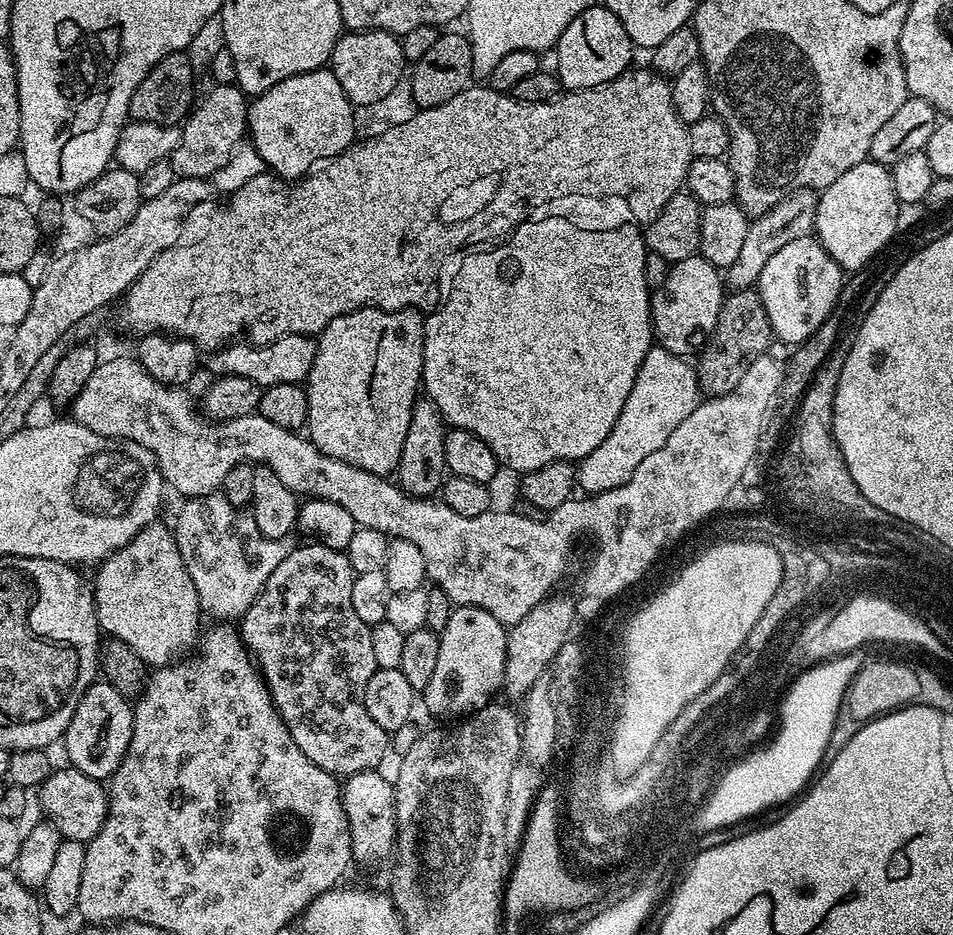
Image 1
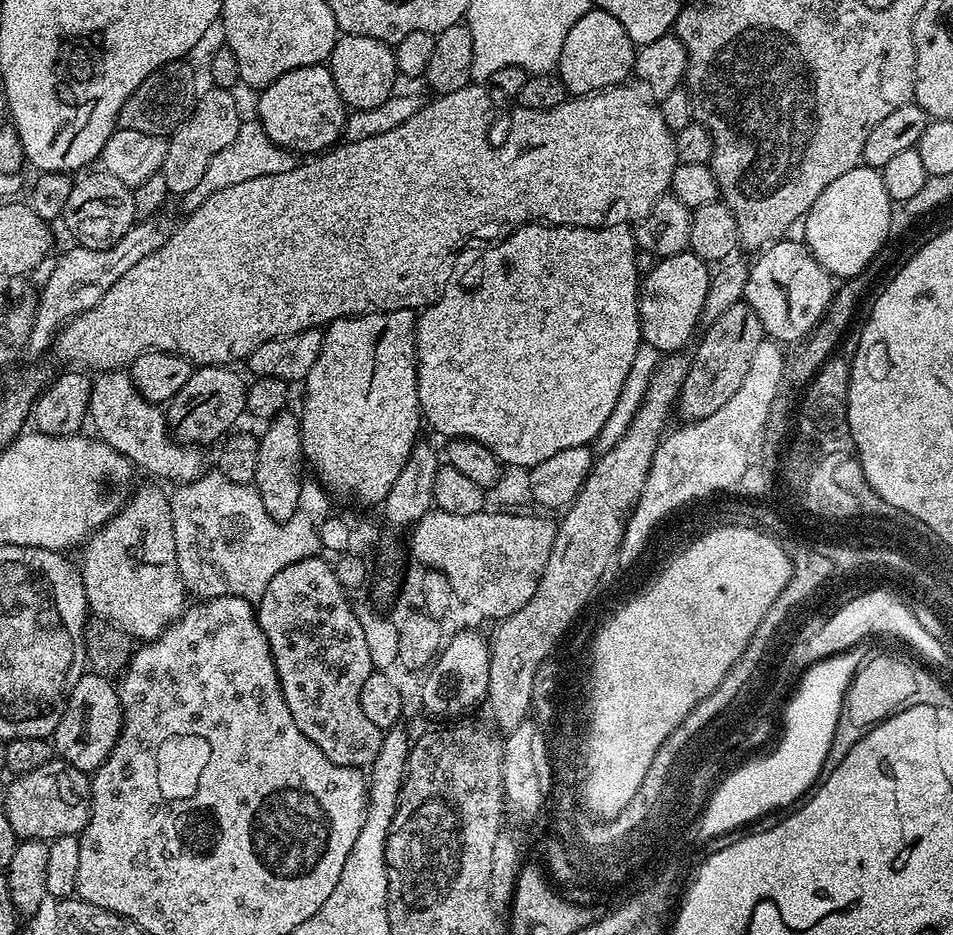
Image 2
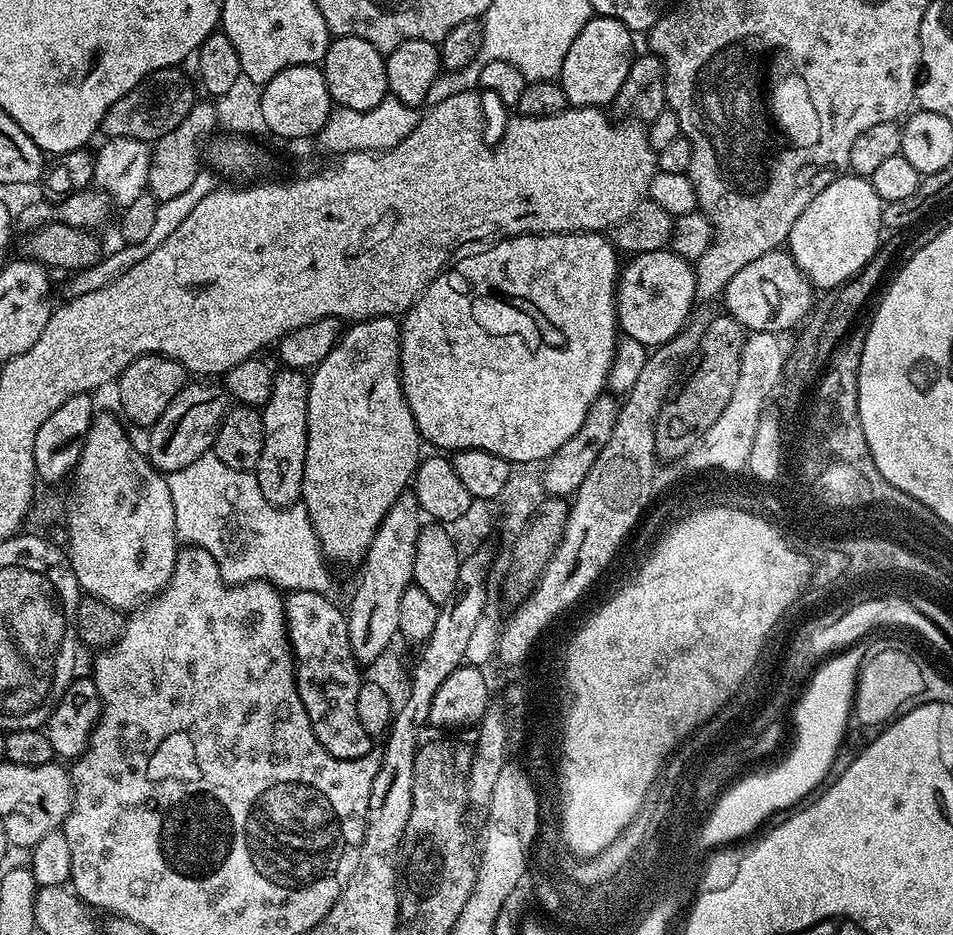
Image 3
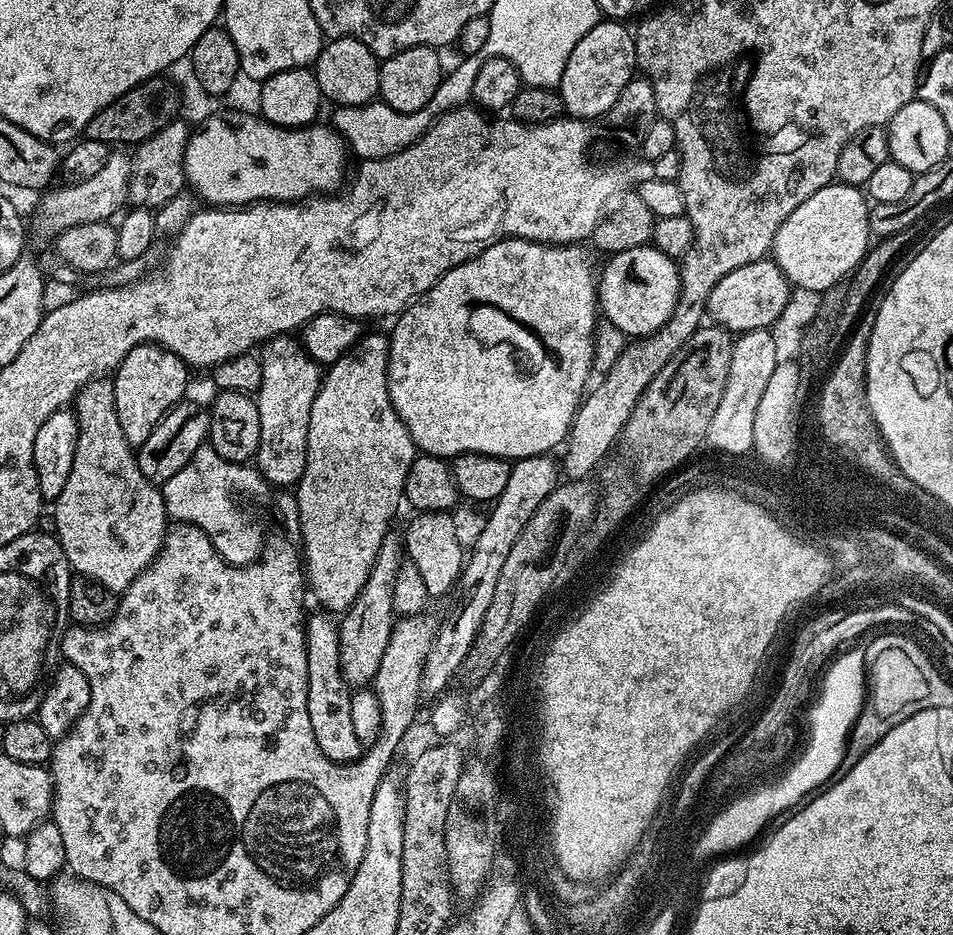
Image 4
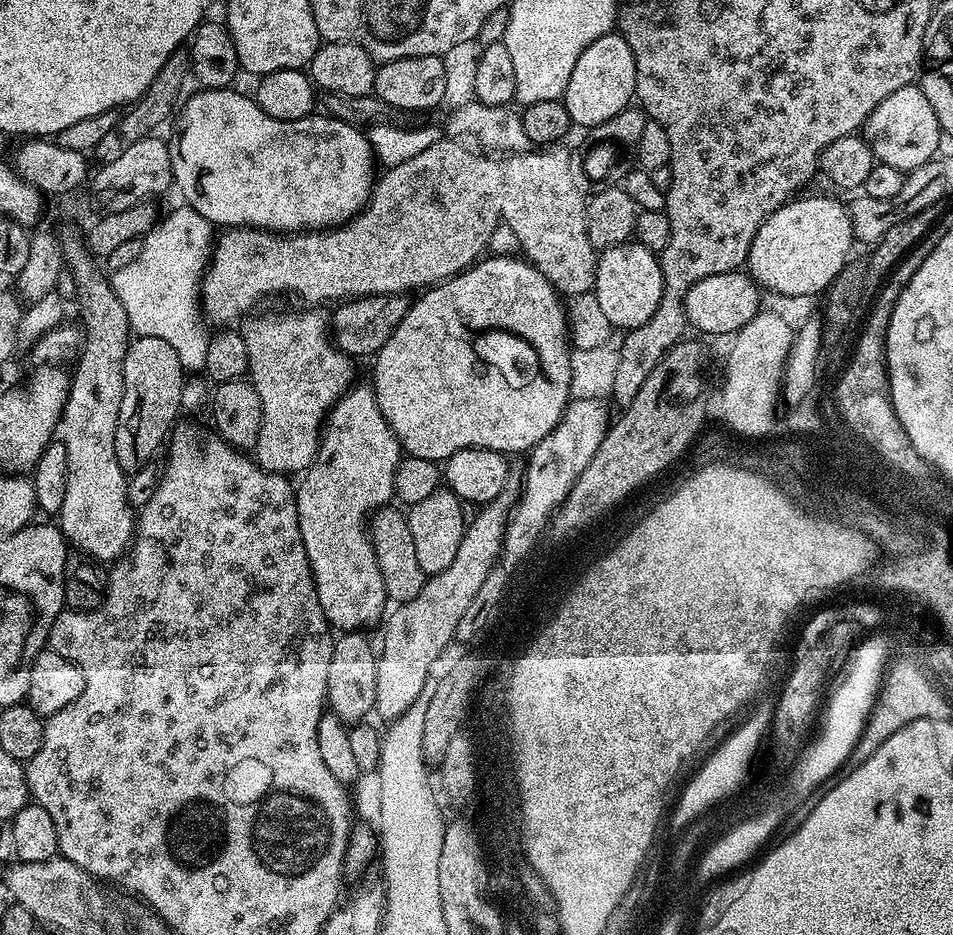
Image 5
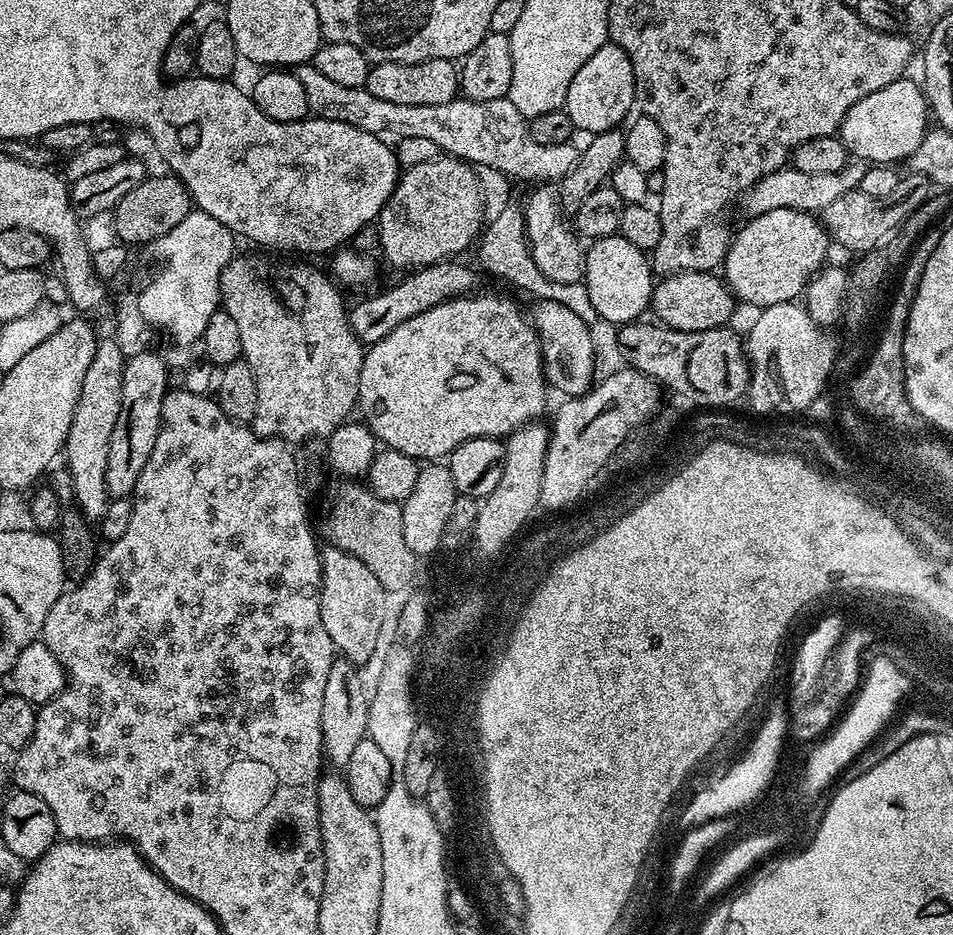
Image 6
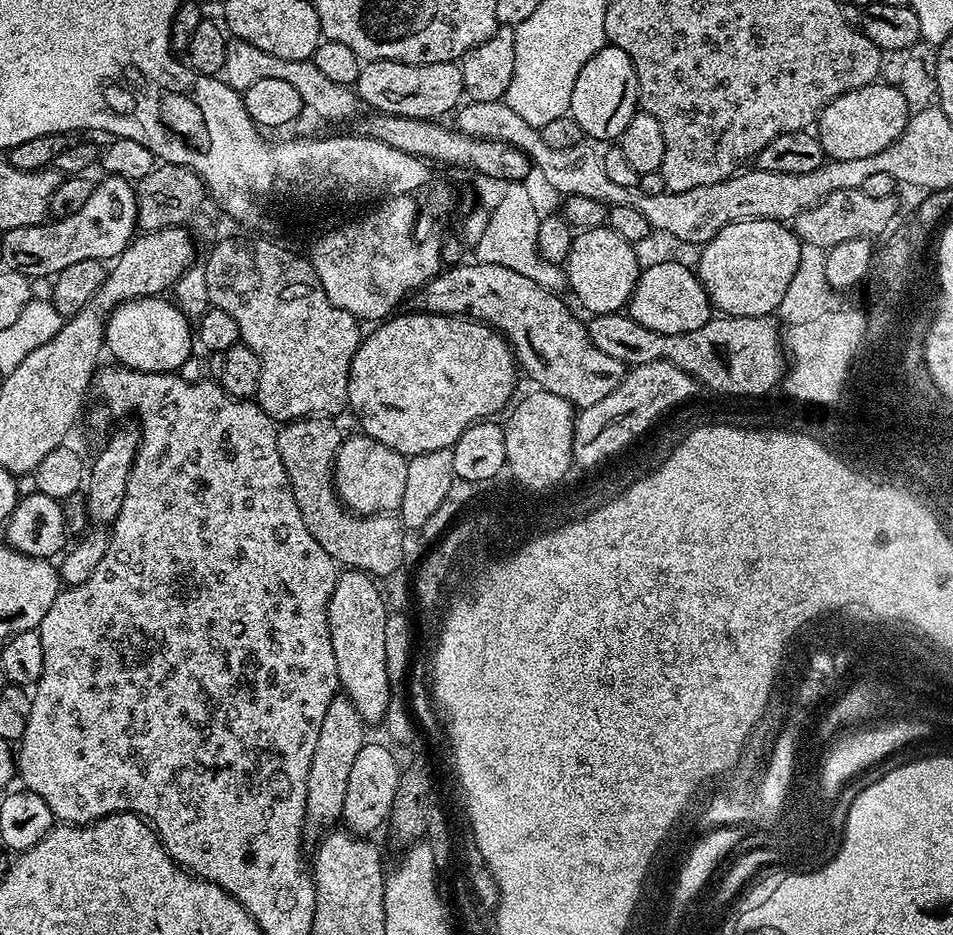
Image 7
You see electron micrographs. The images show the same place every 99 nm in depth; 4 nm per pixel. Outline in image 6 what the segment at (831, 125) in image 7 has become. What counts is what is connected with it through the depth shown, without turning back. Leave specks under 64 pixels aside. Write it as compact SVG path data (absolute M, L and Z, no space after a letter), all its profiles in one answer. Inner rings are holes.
M908 79L890 82L890 86L882 86L882 90L874 90L874 94L866 94L866 98L850 106L838 135L857 161L896 166L899 160L907 161L921 145L930 129L930 105L923 87Z

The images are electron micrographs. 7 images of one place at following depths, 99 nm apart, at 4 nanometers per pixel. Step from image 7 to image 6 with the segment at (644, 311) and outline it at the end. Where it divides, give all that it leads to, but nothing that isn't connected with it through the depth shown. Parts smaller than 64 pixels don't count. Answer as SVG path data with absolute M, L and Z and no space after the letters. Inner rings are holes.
M675 272L672 276L664 276L652 289L651 311L656 311L655 319L666 328L673 328L676 332L701 332L723 328L732 316L734 297L732 291L719 275L711 272Z

